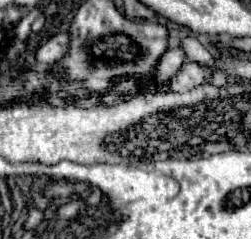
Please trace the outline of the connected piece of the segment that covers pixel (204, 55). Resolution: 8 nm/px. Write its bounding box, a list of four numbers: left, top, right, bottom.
[179,38,215,68]

